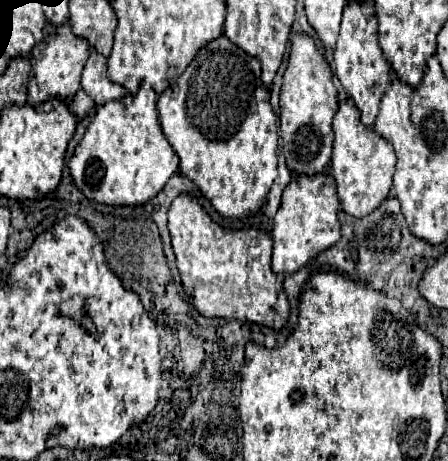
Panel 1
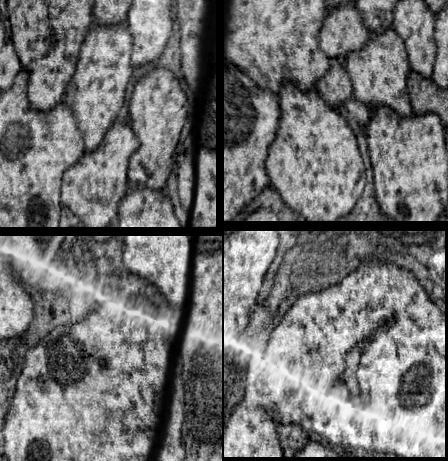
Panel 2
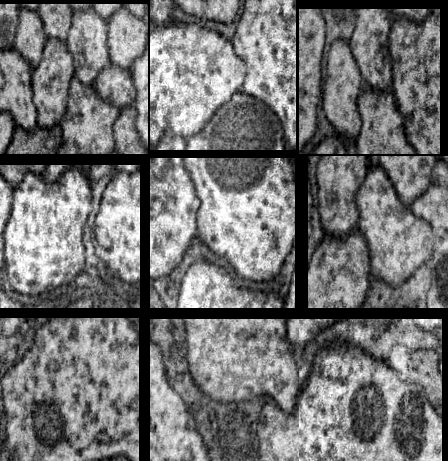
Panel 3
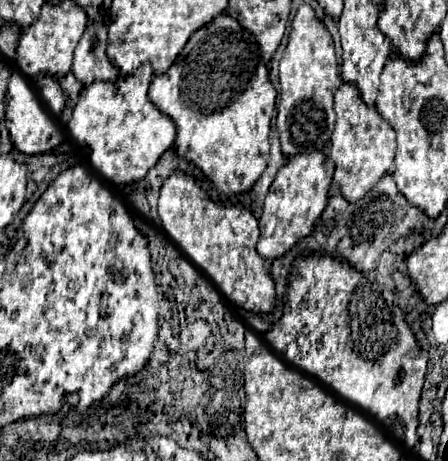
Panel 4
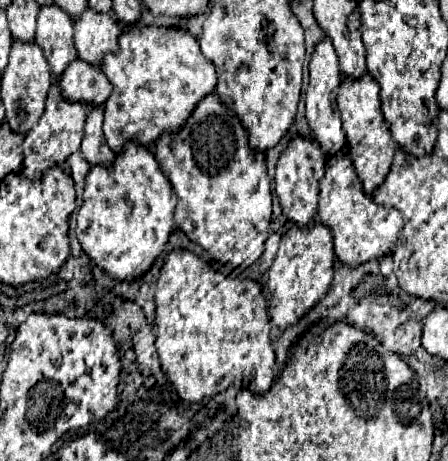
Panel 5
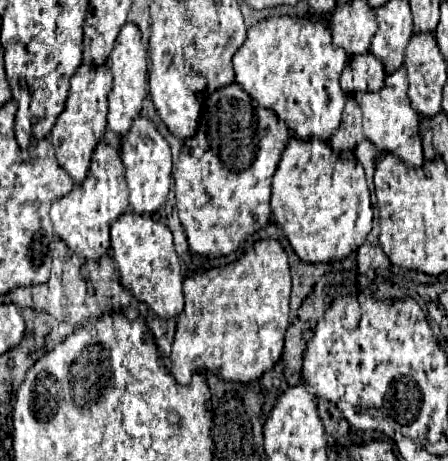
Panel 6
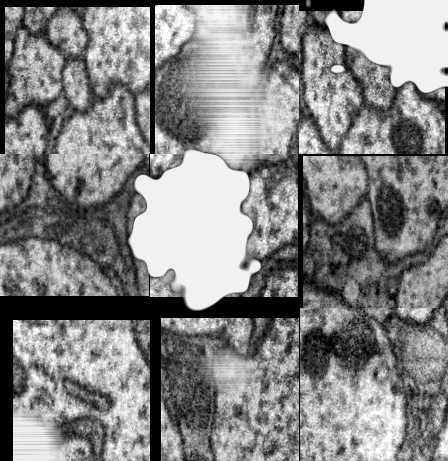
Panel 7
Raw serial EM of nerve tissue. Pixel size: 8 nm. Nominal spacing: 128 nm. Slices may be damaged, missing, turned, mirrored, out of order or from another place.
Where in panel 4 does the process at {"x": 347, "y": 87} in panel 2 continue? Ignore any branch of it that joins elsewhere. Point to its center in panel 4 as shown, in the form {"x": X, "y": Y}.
{"x": 90, "y": 63}

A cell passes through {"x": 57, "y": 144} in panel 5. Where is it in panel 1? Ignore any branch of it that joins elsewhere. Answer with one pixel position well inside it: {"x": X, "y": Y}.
{"x": 56, "y": 63}

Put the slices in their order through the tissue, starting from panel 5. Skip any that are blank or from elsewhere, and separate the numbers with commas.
5, 6, 3, 7, 2, 1, 4

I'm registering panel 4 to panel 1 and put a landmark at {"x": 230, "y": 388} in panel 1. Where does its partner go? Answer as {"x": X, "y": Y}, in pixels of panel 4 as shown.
{"x": 233, "y": 358}

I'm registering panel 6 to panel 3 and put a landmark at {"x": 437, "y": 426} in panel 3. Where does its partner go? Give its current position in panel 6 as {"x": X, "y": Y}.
{"x": 24, "y": 383}

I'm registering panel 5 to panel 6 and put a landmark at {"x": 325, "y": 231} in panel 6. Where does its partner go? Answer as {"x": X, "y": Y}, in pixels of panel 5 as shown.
{"x": 122, "y": 231}

